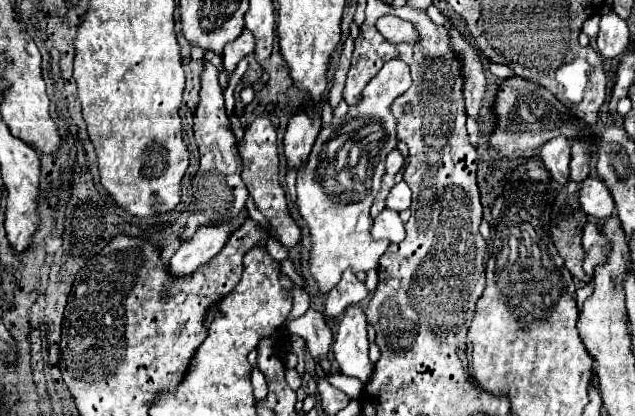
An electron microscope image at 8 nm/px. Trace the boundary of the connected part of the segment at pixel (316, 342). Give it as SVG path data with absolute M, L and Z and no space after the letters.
M309 308L305 316L301 316L297 320L289 320L287 330L301 336L307 342L307 348L315 360L319 356L325 356L331 348L333 332L327 326L325 316L313 308Z

